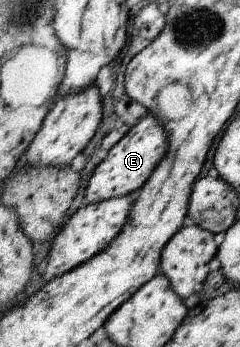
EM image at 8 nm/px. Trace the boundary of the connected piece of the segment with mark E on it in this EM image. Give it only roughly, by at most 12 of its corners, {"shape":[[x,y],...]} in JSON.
{"shape":[[151,114],[94,170],[84,204],[133,194],[169,150]]}

